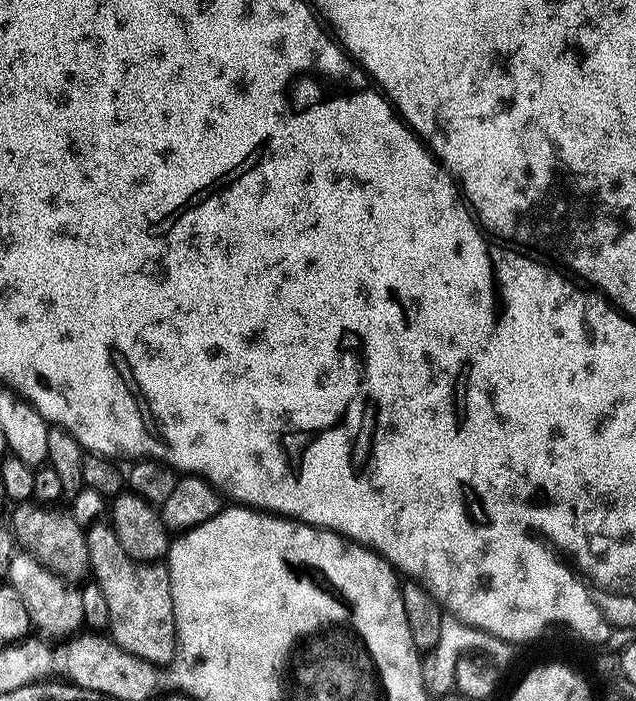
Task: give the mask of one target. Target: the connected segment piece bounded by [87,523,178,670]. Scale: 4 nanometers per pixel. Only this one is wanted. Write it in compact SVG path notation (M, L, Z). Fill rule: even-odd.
M103 523L87 529L92 576L99 584L110 606L110 639L134 658L155 664L163 670L176 661L176 615L174 594L167 567L159 563L140 564L122 550L122 544L112 526Z

